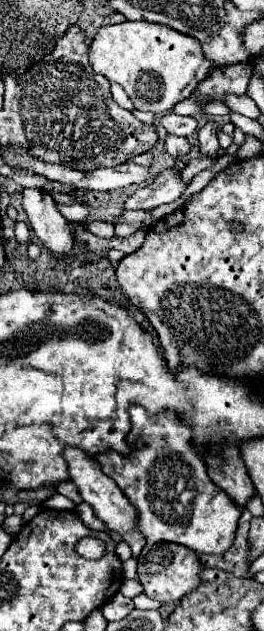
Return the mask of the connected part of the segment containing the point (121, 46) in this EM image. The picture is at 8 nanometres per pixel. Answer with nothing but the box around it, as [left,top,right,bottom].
[90,21,214,115]

